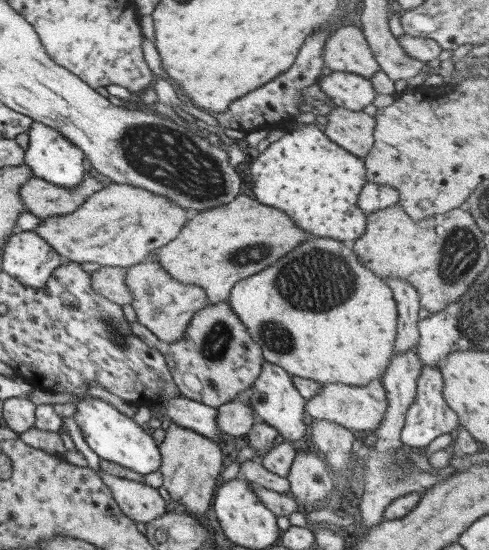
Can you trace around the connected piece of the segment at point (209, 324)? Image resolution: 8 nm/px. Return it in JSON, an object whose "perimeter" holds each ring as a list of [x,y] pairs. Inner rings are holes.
{"perimeter":[[[227,301],[197,310],[181,339],[169,344],[163,358],[180,396],[215,409],[232,402],[239,392],[249,389],[264,362],[259,345],[251,340],[247,328]]]}

